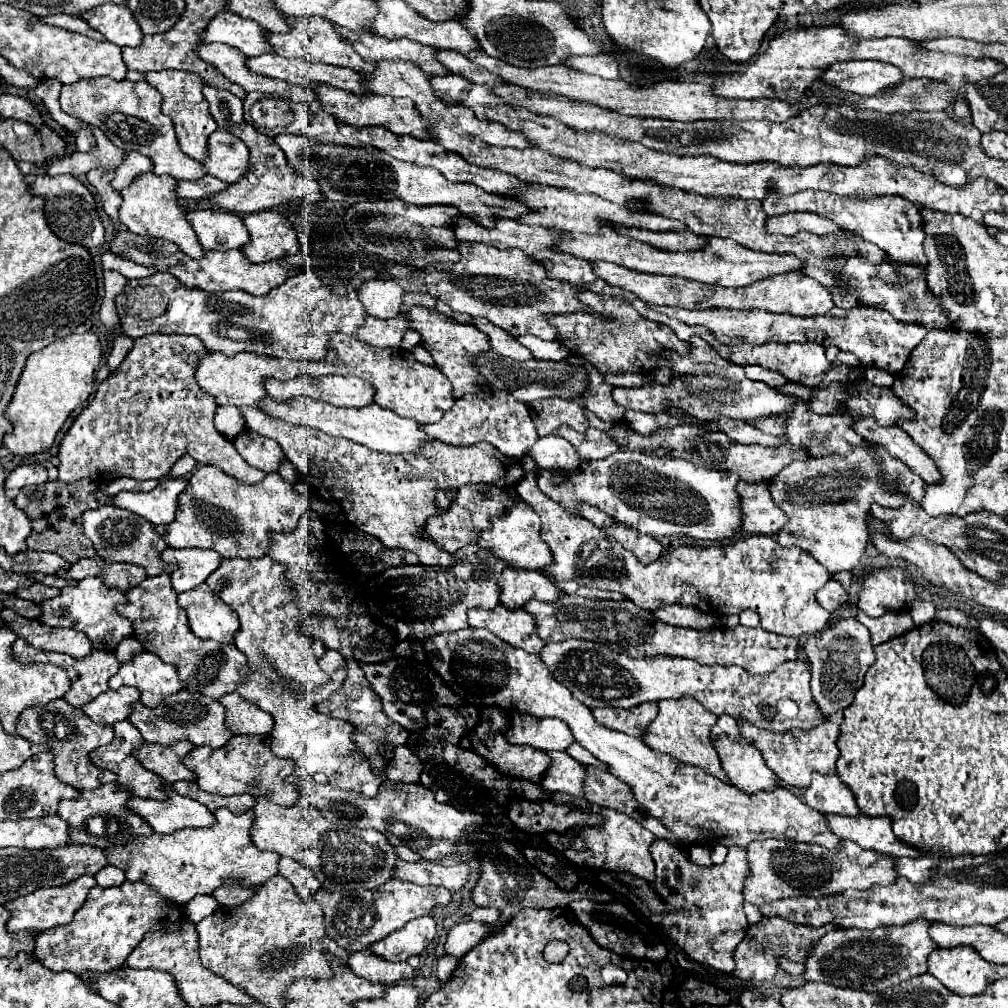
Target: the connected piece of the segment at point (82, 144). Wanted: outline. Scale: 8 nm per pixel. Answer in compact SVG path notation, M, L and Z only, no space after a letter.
M80 128L76 130L76 148L80 152L88 152L94 148L94 136L90 132L90 128Z

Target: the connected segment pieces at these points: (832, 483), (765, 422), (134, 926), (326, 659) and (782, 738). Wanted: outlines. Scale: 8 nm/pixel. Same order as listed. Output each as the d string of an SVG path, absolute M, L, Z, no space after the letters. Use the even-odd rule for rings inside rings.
M866 442L862 448L854 448L846 454L826 454L820 458L812 458L806 462L792 462L790 466L786 466L776 478L772 478L770 484L770 492L774 502L786 512L788 516L788 524L778 532L778 544L780 546L798 546L804 552L808 552L810 556L814 556L828 572L840 572L840 570L852 570L860 556L864 554L866 542L868 542L868 532L864 532L864 516L868 512L868 508L872 504L880 504L884 508L900 508L902 504L906 504L906 500L914 500L914 502L922 502L924 498L924 484L922 478L914 472L910 472L910 468L906 468L906 464L902 464L902 460L894 460L880 444L874 442ZM872 450L878 454L878 460L872 458ZM878 472L882 472L888 480L898 480L898 492L882 492L880 484L882 480L878 480Z
M768 416L768 418L762 418L758 422L752 422L758 430L766 432L766 434L774 434L774 436L782 436L784 430L786 430L786 418L782 416Z
M124 880L120 886L112 888L94 886L70 924L56 926L38 934L34 950L36 960L40 960L46 968L54 972L68 970L76 976L82 976L86 972L110 972L114 968L120 968L146 932L162 930L166 924L182 918L176 906L164 908L162 902L164 898L154 892L154 888L148 888L142 882Z
M326 648L326 654L318 660L318 664L332 680L346 680L346 660L336 650Z
M738 718L738 726L742 734L746 736L746 740L762 752L766 764L776 772L776 776L780 778L784 786L806 788L814 772L830 774L830 776L836 774L836 760L840 756L840 750L836 746L836 740L840 736L840 726L836 722L824 722L818 728L808 730L808 732L800 730L800 732L784 732L784 734L756 728L748 724L744 718Z

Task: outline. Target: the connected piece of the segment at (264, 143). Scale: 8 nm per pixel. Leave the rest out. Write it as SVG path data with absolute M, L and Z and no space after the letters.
M242 122L242 124L232 124L228 128L235 136L246 142L246 146L250 148L250 168L246 172L246 176L242 176L238 182L230 184L224 192L214 194L210 200L214 204L218 204L224 210L230 212L240 212L240 214L254 214L254 212L262 212L268 210L272 206L284 206L290 200L304 200L309 204L318 203L318 195L320 195L320 186L314 178L306 178L296 174L288 162L284 152L280 150L280 146L274 142L274 138L258 132L252 124Z

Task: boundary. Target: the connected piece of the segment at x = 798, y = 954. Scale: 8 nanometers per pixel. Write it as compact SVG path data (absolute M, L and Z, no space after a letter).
M766 916L758 924L752 924L746 932L746 938L738 944L734 950L734 970L730 972L732 978L742 980L742 982L768 982L776 976L780 968L780 958L794 960L794 962L804 962L810 952L814 952L814 944L830 930L838 930L836 924L824 924L820 928L814 926L800 926L796 922L778 918L778 916Z

